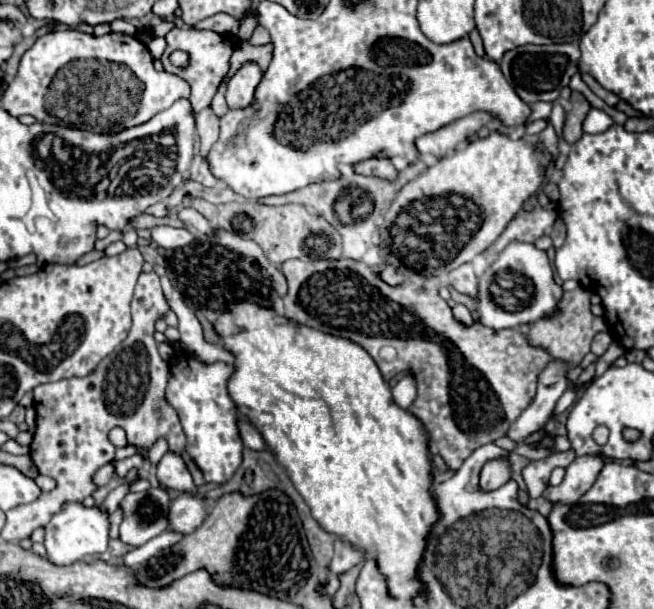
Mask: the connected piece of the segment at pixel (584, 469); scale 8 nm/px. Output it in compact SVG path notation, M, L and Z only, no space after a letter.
M593 454L579 456L565 468L565 472L567 472L565 480L559 486L547 486L543 496L549 502L571 504L593 486L593 482L597 480L603 466L605 466L605 462L599 456L593 456Z

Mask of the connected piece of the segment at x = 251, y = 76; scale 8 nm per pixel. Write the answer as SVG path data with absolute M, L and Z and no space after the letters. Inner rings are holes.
M245 62L235 76L227 82L227 106L229 108L247 108L251 106L251 100L255 100L255 88L259 86L259 80L263 78L263 72L255 62Z

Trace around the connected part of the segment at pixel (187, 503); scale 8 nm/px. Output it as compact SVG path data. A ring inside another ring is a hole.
M189 492L181 494L177 500L171 502L169 508L171 528L183 534L199 528L199 524L203 524L203 520L207 518L207 504L209 500L205 496L191 496Z

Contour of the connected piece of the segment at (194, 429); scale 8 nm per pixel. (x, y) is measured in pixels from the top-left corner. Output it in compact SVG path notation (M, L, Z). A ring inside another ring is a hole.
M179 352L179 354L175 354L175 358L171 362L171 376L169 376L167 392L165 392L167 402L179 414L183 432L187 436L187 452L195 460L199 470L203 472L205 482L211 482L211 484L227 482L241 464L243 442L241 442L241 436L239 436L239 430L237 430L237 408L235 408L235 404L233 404L233 400L229 398L229 392L227 392L227 380L229 380L231 374L233 374L233 366L229 366L229 364L215 362L211 366L207 366L207 364L201 364L193 354Z

